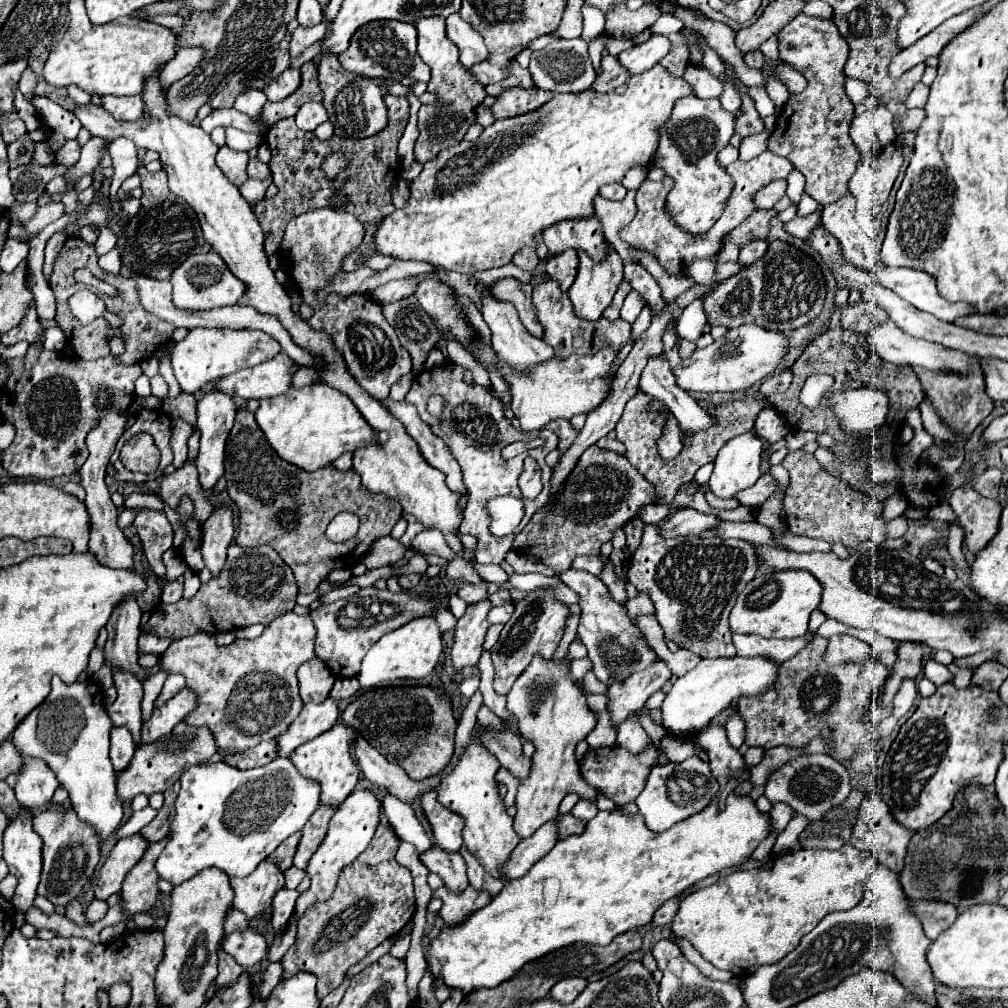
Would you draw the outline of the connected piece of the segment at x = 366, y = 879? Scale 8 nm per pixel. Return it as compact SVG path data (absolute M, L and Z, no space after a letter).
M379 822L369 846L341 872L331 902L315 904L299 920L295 944L281 960L281 980L287 980L297 972L309 972L317 976L317 998L323 1000L343 982L349 966L365 958L375 946L395 936L411 922L415 914L413 876L395 862L397 848L399 838L395 830Z

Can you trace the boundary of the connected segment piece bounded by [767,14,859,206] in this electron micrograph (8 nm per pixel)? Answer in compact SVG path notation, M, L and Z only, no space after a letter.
M799 14L779 34L779 58L805 74L807 88L789 96L777 118L767 150L787 158L793 168L805 176L807 194L821 206L833 204L841 198L839 192L827 194L827 170L855 170L859 162L859 150L849 136L855 108L847 96L845 102L841 96L845 94L843 66L847 62L847 54L849 46L841 38L833 20Z

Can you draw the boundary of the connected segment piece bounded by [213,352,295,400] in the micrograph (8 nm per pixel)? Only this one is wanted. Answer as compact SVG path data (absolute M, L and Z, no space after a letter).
M279 352L275 358L247 370L239 370L235 374L223 376L215 382L213 390L219 390L229 396L249 398L271 398L289 390L291 378L295 374L295 366L291 358Z

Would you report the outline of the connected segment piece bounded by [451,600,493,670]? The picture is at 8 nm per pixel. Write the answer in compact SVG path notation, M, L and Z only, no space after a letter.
M485 600L483 608L467 608L465 616L457 622L455 642L451 650L451 660L457 670L477 664L477 658L481 656L485 632L489 628L487 614L491 608L493 608L491 602Z

